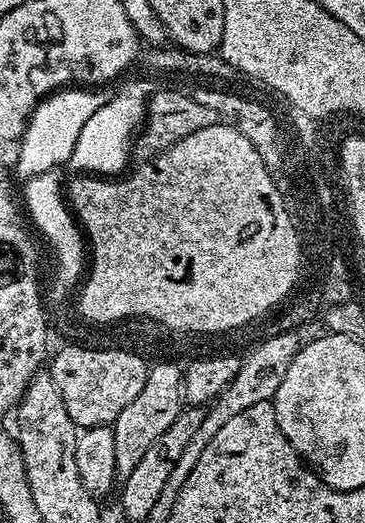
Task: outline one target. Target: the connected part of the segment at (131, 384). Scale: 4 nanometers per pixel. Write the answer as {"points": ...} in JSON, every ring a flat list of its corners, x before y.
{"points":[[67,343,64,349,54,350,49,361,49,372,61,399,65,399,65,411,80,430,98,425,111,425,133,403,133,398,145,387,149,368,138,352,118,349,82,349,79,343]]}

